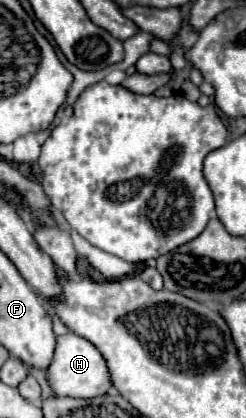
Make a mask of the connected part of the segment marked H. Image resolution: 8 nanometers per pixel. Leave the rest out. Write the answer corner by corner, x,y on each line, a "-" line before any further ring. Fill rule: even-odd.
64,334
56,336
56,350
52,356
52,362
46,368
46,380
56,396
70,396
70,398
94,398
100,394
106,394
110,384
108,368
102,358
102,354
78,334

